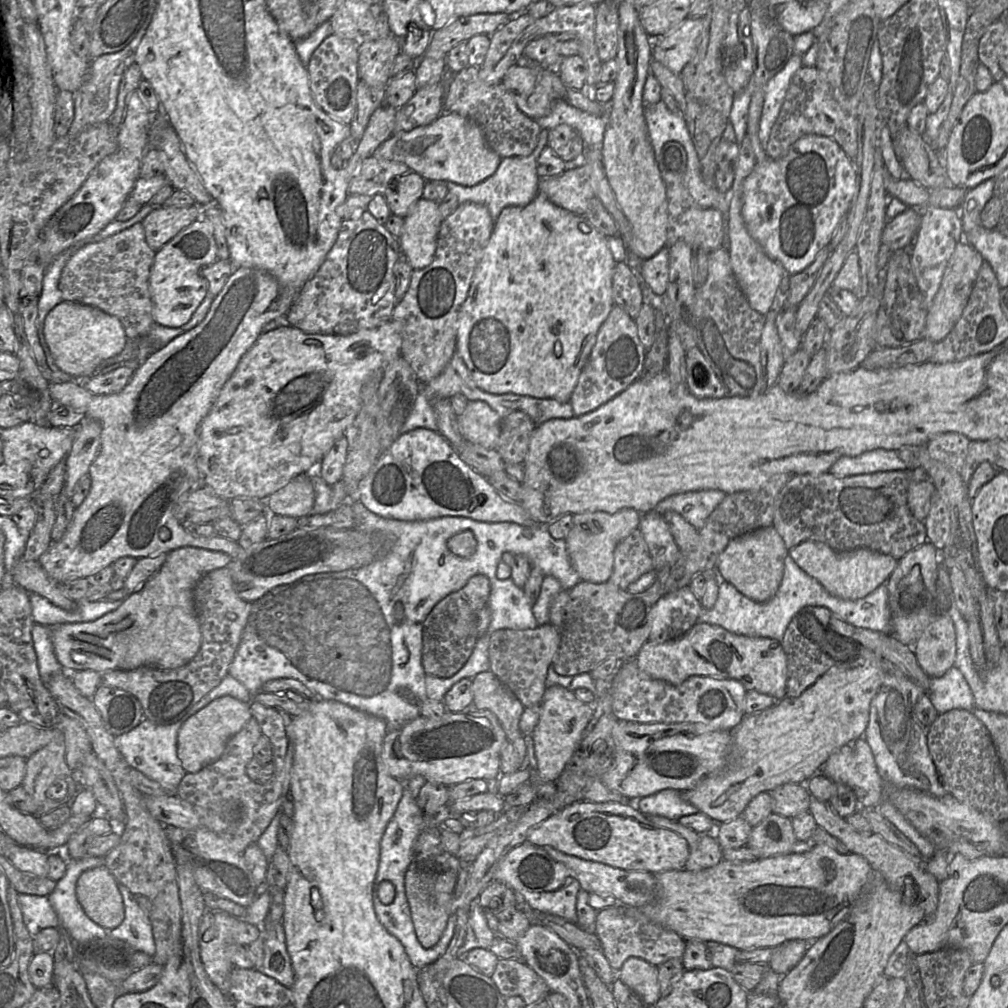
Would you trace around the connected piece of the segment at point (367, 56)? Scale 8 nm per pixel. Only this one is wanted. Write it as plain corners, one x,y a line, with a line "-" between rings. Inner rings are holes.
394,35
368,41
358,47
359,80
377,88
386,88
393,62
401,53
401,40

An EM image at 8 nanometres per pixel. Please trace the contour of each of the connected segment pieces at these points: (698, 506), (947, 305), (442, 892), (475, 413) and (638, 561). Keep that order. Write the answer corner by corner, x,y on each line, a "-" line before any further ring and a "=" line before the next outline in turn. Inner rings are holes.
720,490
687,492
668,497
661,501
655,510
662,516
668,511
677,512
699,531
725,496
726,493
=
961,240
956,245
946,266
939,290
928,308
923,339
938,343
952,331
968,303
983,261
981,254
966,241
=
415,861
410,864
406,871
405,893
417,939
424,948
435,946
446,928
449,916
453,911
455,885
455,873
437,871
=
468,401
463,413
457,416
460,433
468,442
495,449
501,432
501,417
484,401
=
640,529
621,540
614,550
613,572
606,583
626,591
630,583
653,571
653,561

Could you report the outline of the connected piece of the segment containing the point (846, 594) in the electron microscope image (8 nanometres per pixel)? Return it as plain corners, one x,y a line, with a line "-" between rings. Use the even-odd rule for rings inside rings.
803,541
789,551
793,561
816,579
831,595
848,600
864,598
884,583
892,574
898,560
868,548
837,551
824,543

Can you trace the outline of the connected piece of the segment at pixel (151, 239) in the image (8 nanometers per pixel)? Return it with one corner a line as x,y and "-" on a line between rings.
197,204
187,207
156,206
141,221
145,241
153,251
158,251
170,239
192,222
203,217

